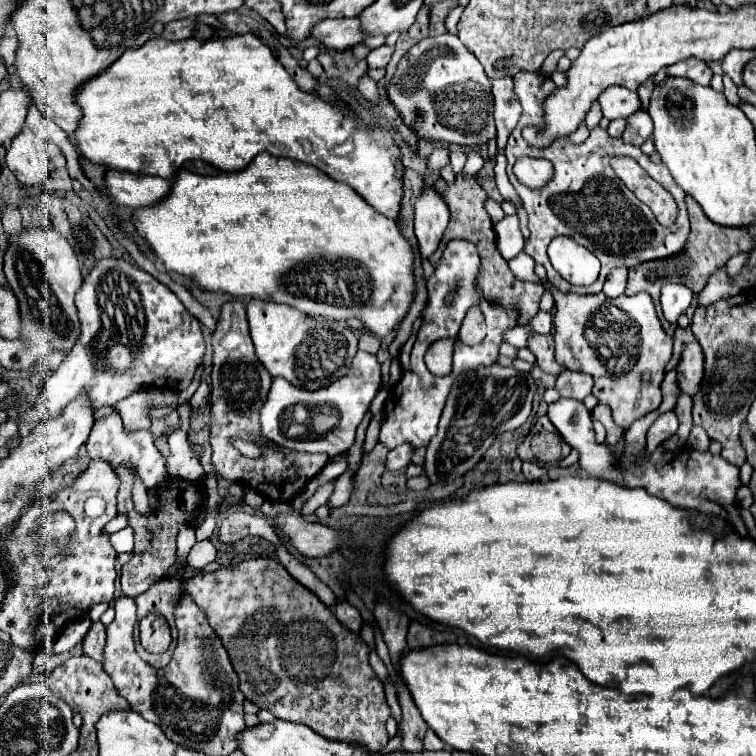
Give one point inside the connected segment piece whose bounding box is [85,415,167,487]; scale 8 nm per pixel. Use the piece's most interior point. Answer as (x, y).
(107, 440)

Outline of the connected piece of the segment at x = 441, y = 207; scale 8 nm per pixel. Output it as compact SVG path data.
M425 185L415 203L415 235L421 259L429 259L437 251L447 223L449 211L445 201L433 187Z

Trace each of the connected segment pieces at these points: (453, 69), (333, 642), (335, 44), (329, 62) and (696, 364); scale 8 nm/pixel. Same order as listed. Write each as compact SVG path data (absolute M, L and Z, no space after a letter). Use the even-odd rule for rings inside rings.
M443 33L413 45L399 61L397 71L385 89L389 101L401 111L405 123L413 127L417 125L423 139L479 147L497 137L491 79L457 35ZM415 109L421 111L419 119L415 119Z
M253 557L213 573L203 571L187 581L183 591L193 597L215 633L223 639L241 681L239 689L249 701L271 711L279 719L307 725L331 741L353 743L371 753L387 745L389 735L385 731L385 721L391 717L391 711L385 701L383 685L367 661L367 643L353 631L347 631L335 613L313 591L297 583L277 559Z
M351 17L351 19L323 19L323 23L317 23L311 29L311 37L319 39L325 47L331 47L331 49L355 47L357 43L367 39L367 35L359 27L357 17Z
M337 51L337 53L319 53L317 61L323 65L327 77L341 79L349 87L357 89L361 77L367 73L365 61L357 61L351 51Z
M697 341L687 343L679 361L679 387L687 395L695 395L703 385L703 351Z

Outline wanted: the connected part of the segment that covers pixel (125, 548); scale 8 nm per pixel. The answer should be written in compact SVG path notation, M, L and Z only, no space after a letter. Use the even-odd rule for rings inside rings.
M125 527L117 533L113 533L109 539L111 539L111 545L117 553L131 553L133 551L133 529L131 527Z

